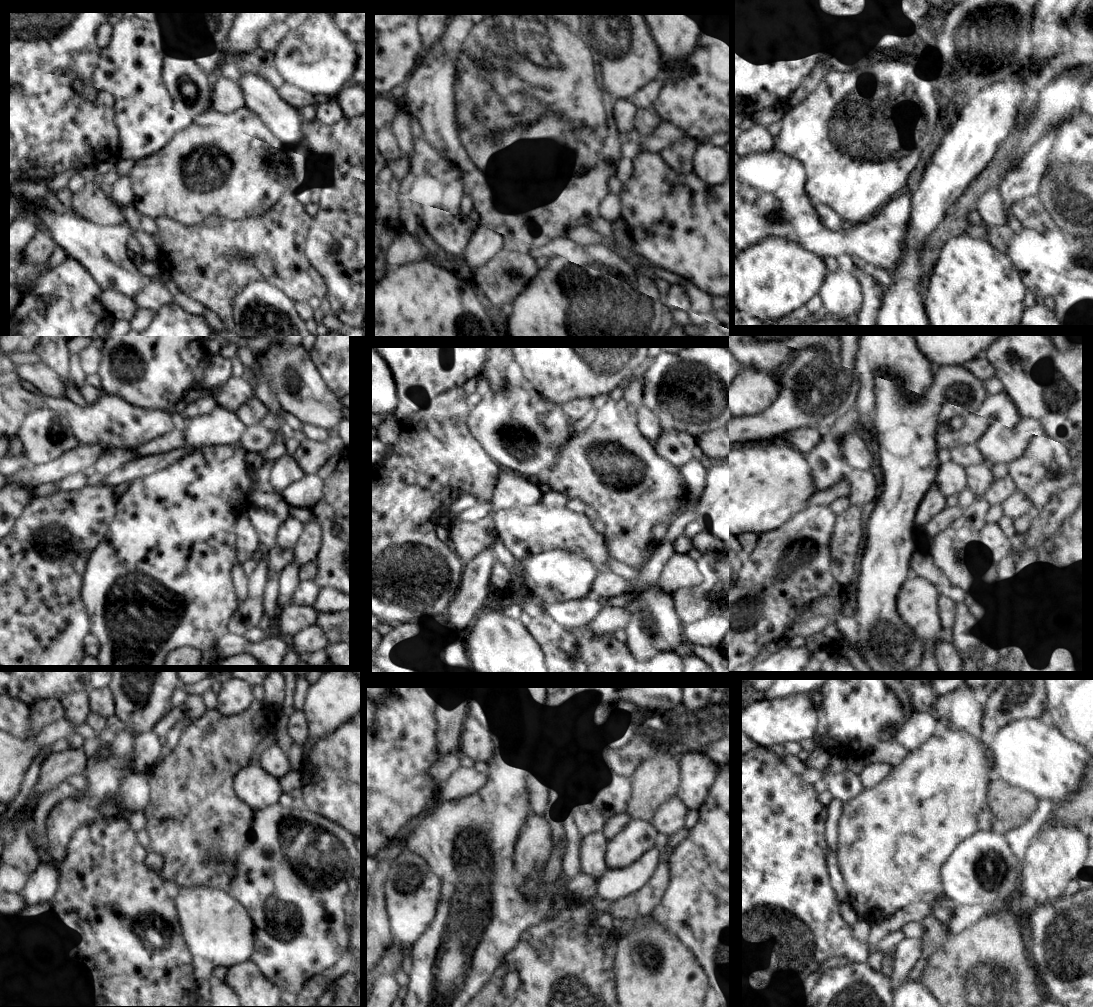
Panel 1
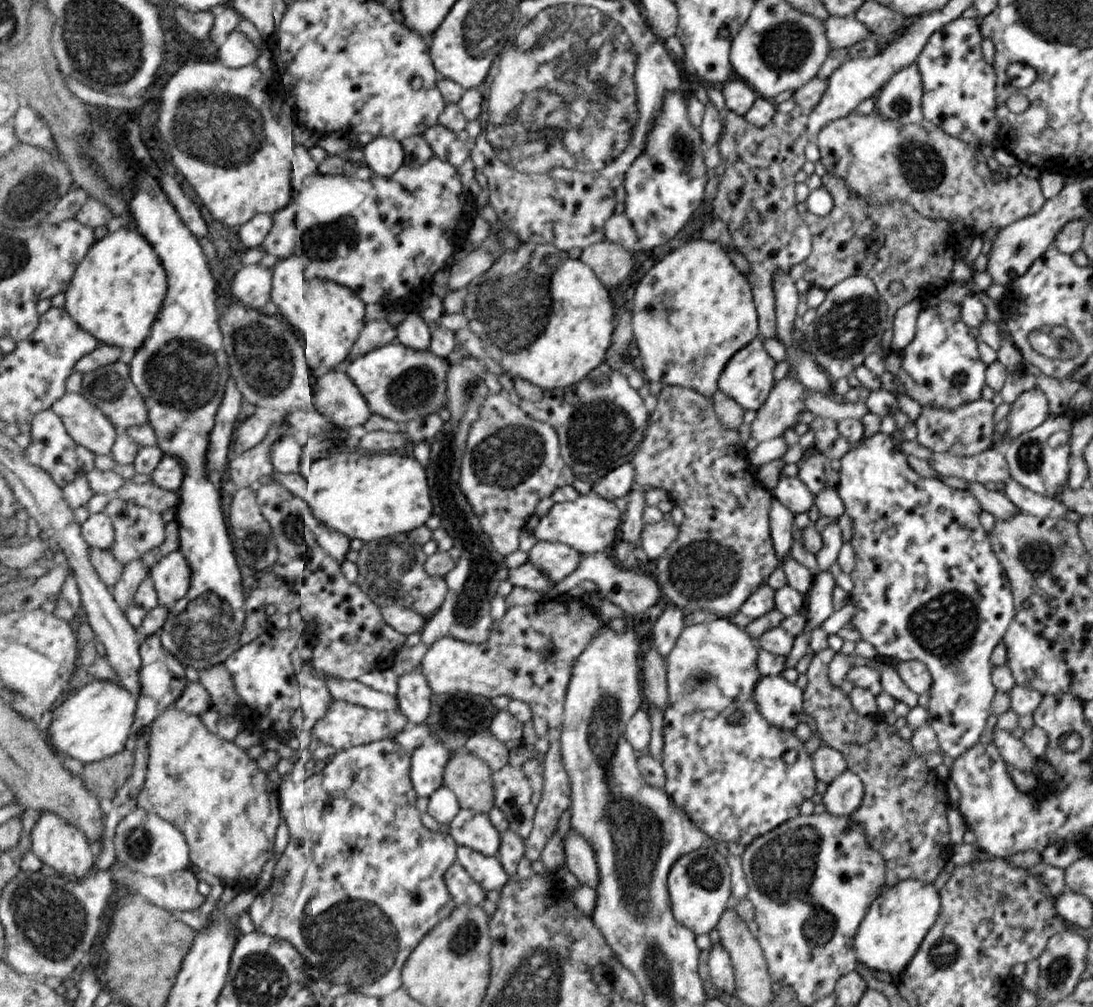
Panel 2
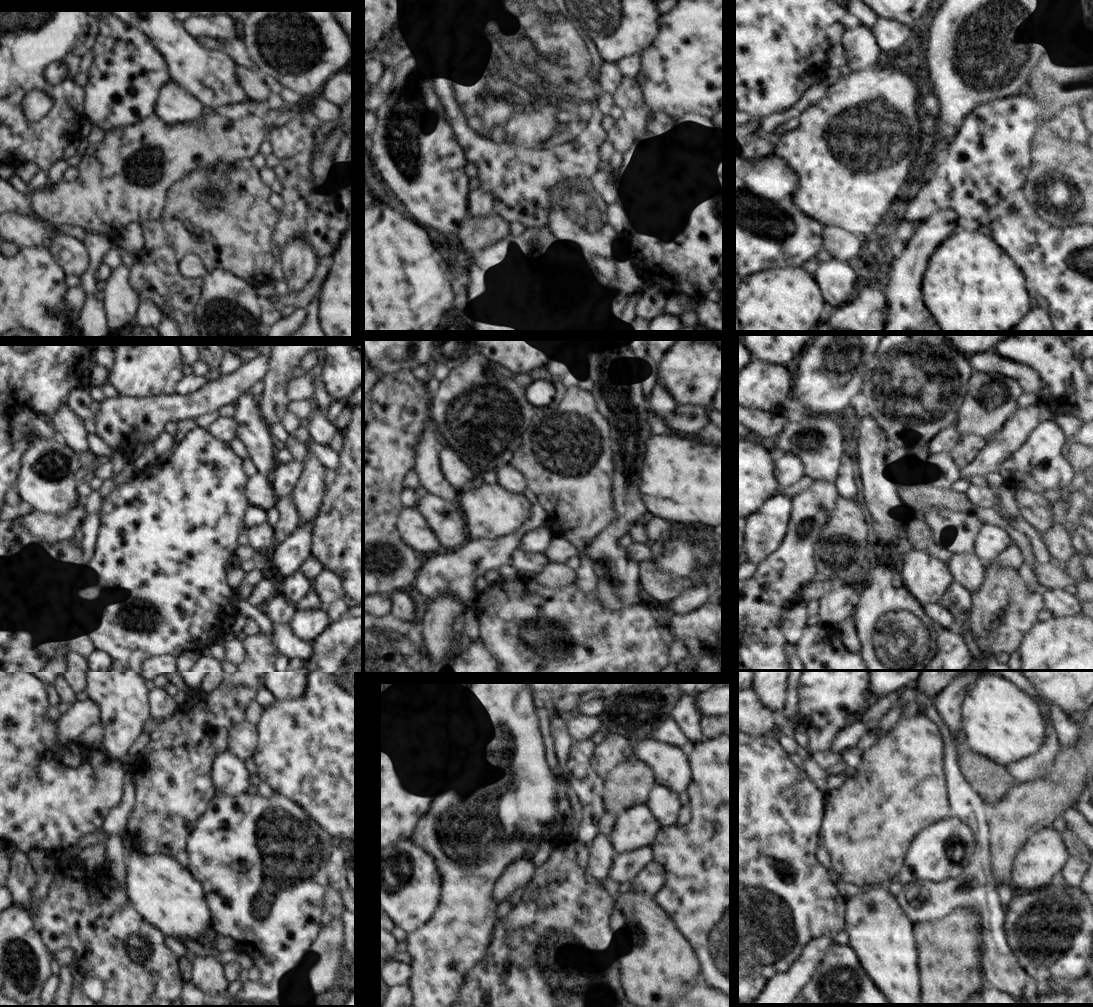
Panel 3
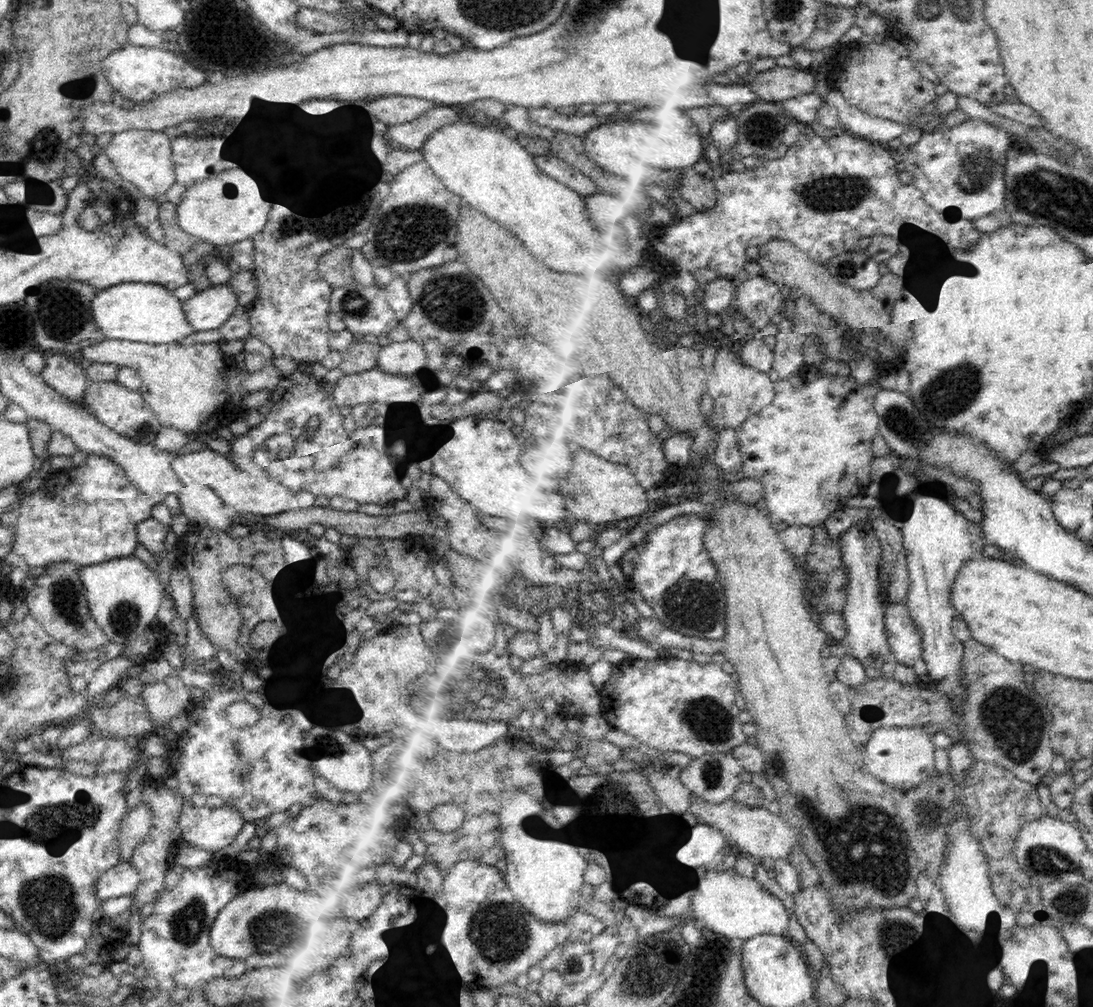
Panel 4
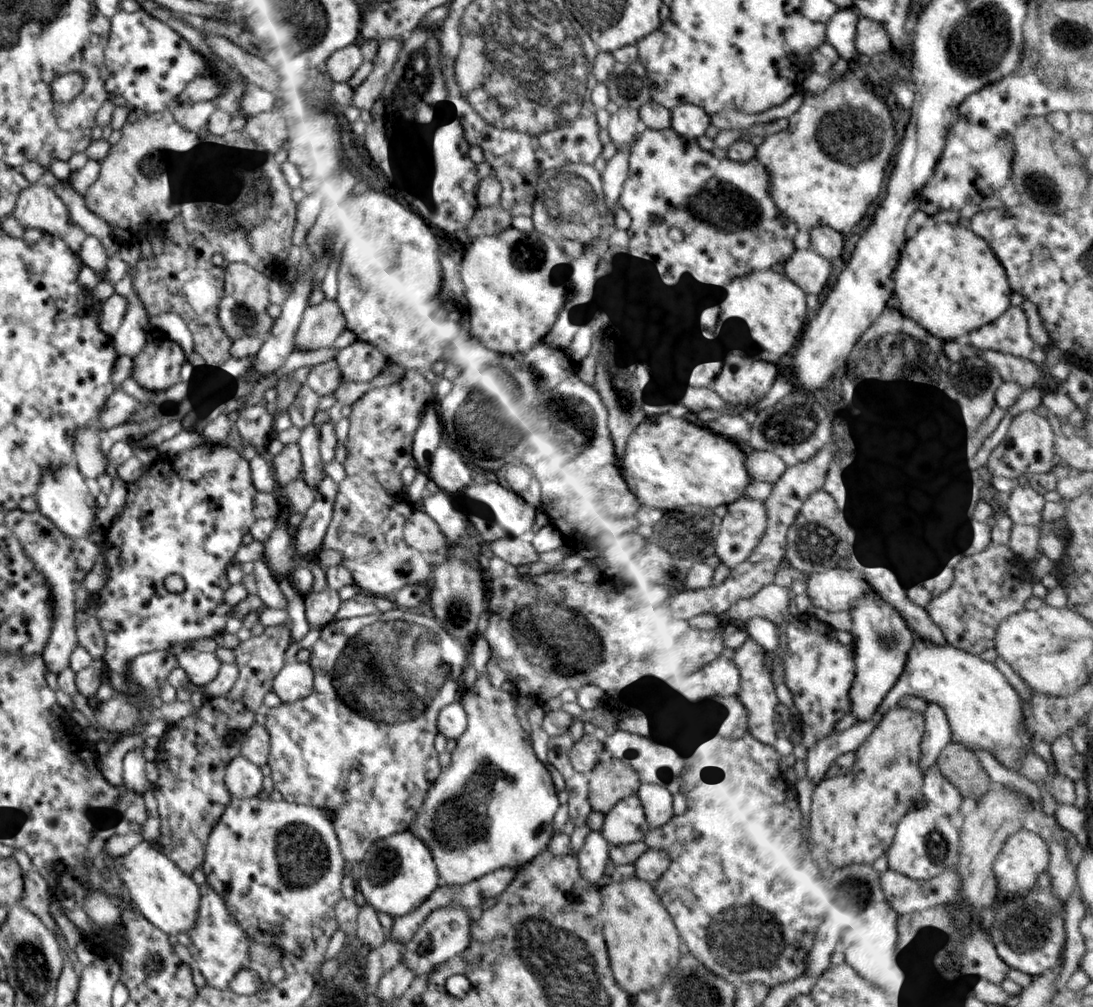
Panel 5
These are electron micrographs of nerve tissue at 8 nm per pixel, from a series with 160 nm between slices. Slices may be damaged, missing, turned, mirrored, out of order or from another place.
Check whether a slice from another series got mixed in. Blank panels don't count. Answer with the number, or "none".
4

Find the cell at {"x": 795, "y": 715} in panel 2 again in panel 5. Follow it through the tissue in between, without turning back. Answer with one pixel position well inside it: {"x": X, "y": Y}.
{"x": 295, "y": 682}

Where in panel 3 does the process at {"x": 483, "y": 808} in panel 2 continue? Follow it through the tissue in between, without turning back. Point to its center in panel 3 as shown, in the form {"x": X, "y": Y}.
{"x": 630, "y": 784}

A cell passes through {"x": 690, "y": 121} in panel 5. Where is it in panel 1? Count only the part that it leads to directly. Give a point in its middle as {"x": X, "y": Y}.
{"x": 711, "y": 164}

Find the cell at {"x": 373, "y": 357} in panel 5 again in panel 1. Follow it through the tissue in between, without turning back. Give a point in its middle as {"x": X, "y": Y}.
{"x": 343, "y": 361}

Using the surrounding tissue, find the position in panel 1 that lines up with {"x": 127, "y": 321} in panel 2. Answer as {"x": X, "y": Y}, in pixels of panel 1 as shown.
{"x": 959, "y": 318}

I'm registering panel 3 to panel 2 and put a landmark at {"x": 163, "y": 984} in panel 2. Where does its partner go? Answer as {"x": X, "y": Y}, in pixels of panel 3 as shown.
{"x": 938, "y": 991}

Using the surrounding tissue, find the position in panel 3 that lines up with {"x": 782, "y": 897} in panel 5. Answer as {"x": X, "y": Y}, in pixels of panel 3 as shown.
{"x": 785, "y": 884}

